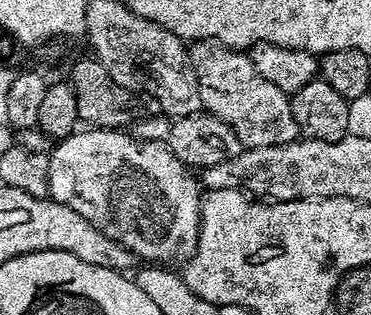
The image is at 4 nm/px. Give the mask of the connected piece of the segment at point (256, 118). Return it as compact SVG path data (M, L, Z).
M196 41L189 46L190 62L196 71L196 83L198 84L198 100L203 110L209 111L213 116L220 118L241 139L243 146L255 149L256 147L272 147L283 145L289 141L299 140L300 130L296 119L292 115L290 97L268 83L260 71L252 63L252 59L245 52L229 49L226 45L220 45L216 41Z

